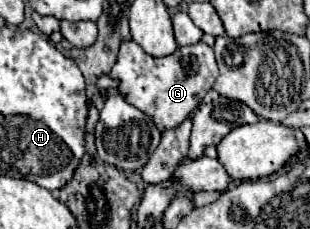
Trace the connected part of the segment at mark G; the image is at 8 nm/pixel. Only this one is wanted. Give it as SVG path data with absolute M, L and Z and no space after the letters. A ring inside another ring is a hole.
M129 39L121 41L117 63L107 75L119 81L119 95L129 101L129 105L149 113L149 117L157 121L157 129L165 133L179 127L213 87L217 77L217 63L213 49L201 41L197 45L177 47L175 53L165 57L151 57L135 41Z

